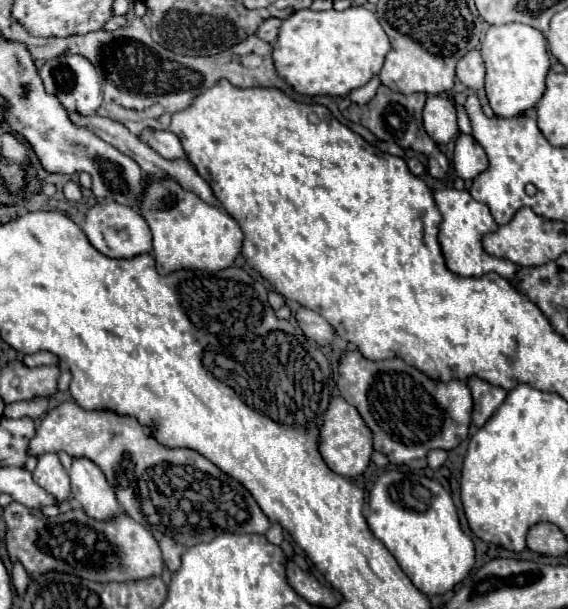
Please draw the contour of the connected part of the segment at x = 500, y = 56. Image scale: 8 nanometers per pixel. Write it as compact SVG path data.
M524 23L492 25L482 41L482 57L486 63L486 95L490 107L500 117L514 117L532 109L544 95L544 81L550 71L550 55L546 37Z

